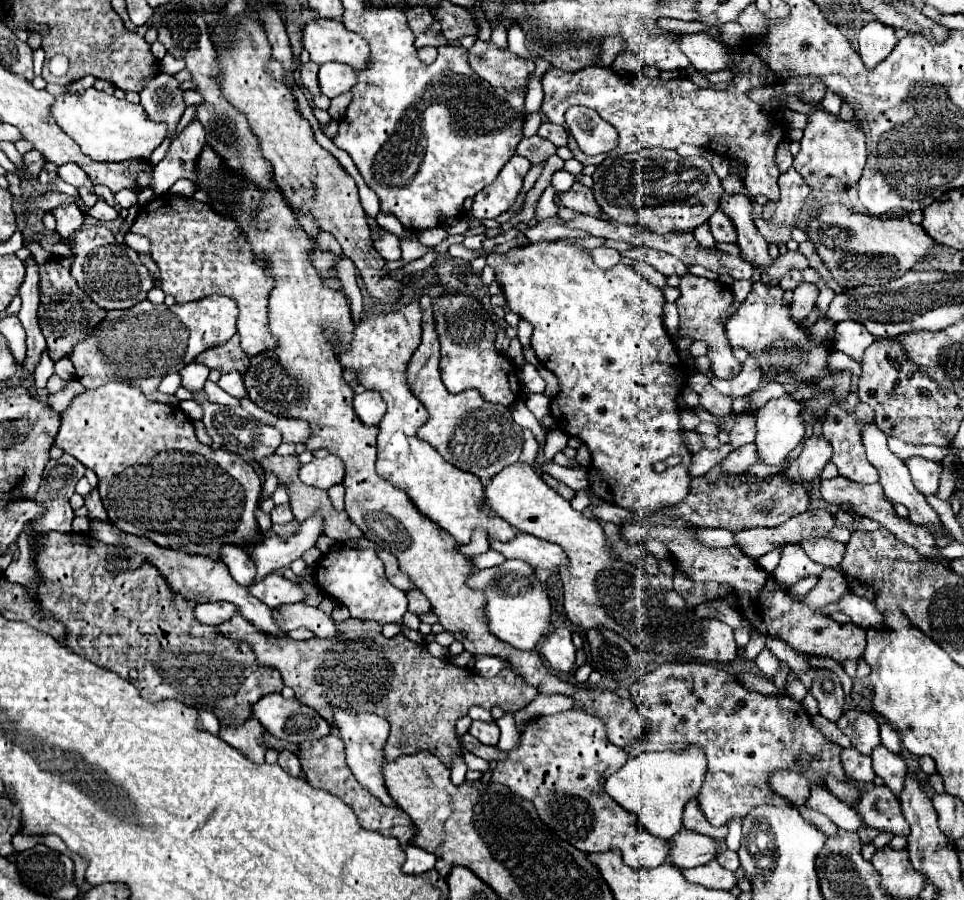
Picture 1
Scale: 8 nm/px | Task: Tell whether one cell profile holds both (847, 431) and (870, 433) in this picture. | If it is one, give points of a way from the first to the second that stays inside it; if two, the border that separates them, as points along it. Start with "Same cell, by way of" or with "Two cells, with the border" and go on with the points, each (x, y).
Two cells, with the border (860, 425), (859, 431), (861, 432), (861, 439), (866, 449), (866, 456), (867, 459), (873, 464), (873, 467), (877, 469), (880, 477), (879, 482)

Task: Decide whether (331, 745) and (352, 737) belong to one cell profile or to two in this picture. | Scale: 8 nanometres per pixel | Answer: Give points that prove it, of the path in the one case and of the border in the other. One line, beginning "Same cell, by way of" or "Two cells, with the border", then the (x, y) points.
Two cells, with the border (334, 728), (345, 744), (346, 762), (350, 772), (353, 772), (357, 781), (364, 785), (383, 805), (393, 806)

